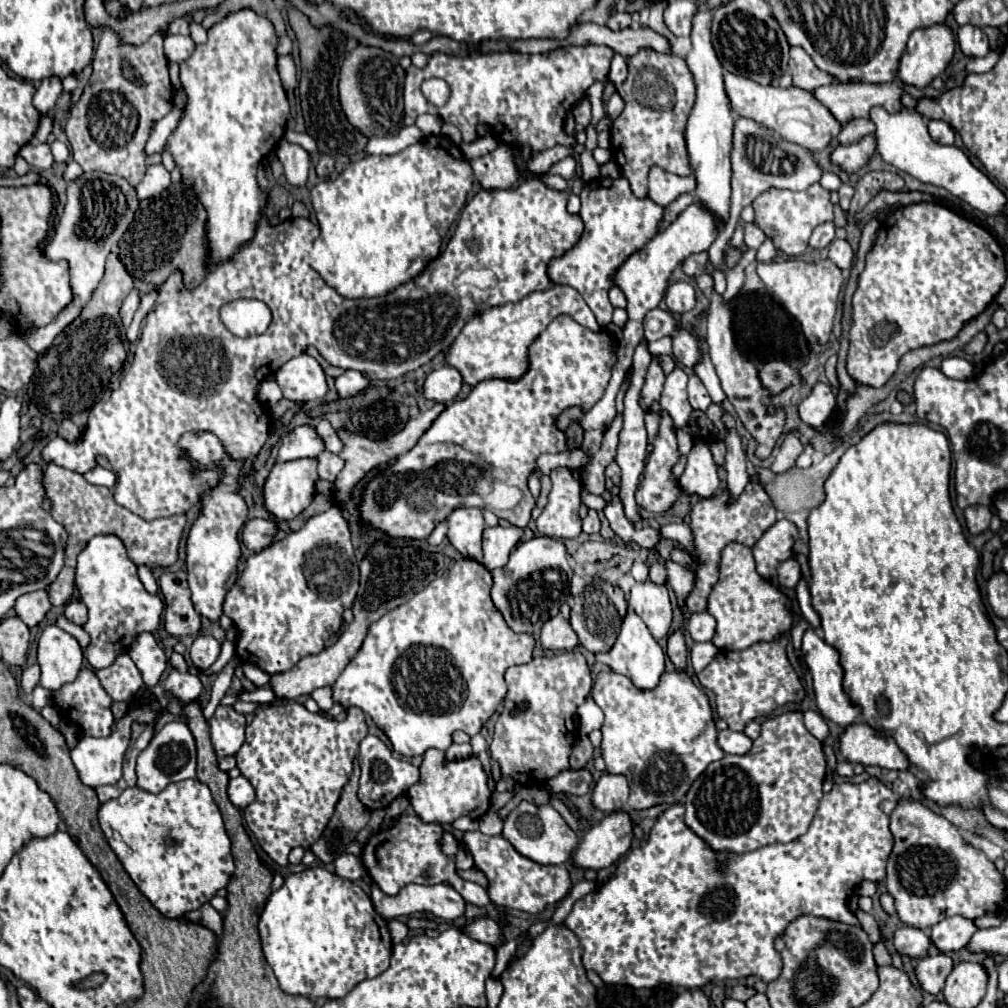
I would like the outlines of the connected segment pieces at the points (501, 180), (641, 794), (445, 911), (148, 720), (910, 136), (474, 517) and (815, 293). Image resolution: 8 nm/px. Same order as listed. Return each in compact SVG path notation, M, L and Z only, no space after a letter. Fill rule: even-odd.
M499 145L493 153L469 161L475 181L485 189L511 189L521 177L513 163L513 153L507 145Z
M681 629L667 637L667 657L675 665L675 671L664 672L657 689L637 689L629 677L621 677L613 671L601 671L591 689L593 701L605 713L601 755L607 773L623 773L629 777L629 805L633 809L677 803L707 765L725 755L717 745L717 727L709 697L685 673L687 645ZM655 755L657 761L651 761Z
M377 885L371 889L375 911L391 921L415 911L429 911L445 921L455 921L465 913L463 897L449 885L407 885L399 895L389 897Z
M137 703L133 709L129 709L117 723L115 729L109 737L83 737L75 749L71 751L71 759L79 771L79 777L85 785L89 787L99 787L99 785L113 785L121 779L121 767L123 767L123 757L125 751L129 747L131 741L131 727L133 721L141 721L141 725L153 725L153 721L157 721L157 713L149 713L149 709L145 709L145 703Z
M873 107L869 119L877 125L877 151L887 163L917 177L923 183L945 187L951 195L967 201L973 209L979 209L985 215L1001 215L1005 211L1007 197L1001 193L1001 189L995 187L959 147L935 143L927 131L927 121L919 113L913 109L903 109L901 113L889 115L885 109Z
M459 507L447 517L447 539L463 555L475 561L481 561L481 533L485 529L481 509L477 507Z
M789 259L789 261L771 261L771 263L759 263L757 273L765 287L773 291L785 309L799 321L801 331L807 339L807 343L827 343L831 337L835 313L837 313L837 301L843 287L843 275L833 261L823 259L817 263L805 263L801 259Z

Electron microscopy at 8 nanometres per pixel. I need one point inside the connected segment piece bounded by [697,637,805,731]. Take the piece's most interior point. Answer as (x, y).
(749, 684)

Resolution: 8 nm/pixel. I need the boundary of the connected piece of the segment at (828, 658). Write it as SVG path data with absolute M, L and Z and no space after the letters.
M807 629L805 635L803 635L803 651L805 651L805 661L807 661L809 669L811 669L815 699L817 699L817 707L819 707L821 715L825 719L837 723L839 727L853 725L861 717L861 707L857 703L849 701L849 697L847 697L847 693L843 689L843 675L845 675L845 671L843 671L843 667L839 663L837 649L833 649L823 639L819 639L813 629Z

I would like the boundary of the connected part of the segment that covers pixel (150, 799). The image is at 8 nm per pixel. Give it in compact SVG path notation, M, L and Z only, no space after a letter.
M183 779L169 783L165 791L153 795L139 787L125 789L117 799L105 801L99 807L101 829L123 863L125 871L137 885L137 889L153 903L153 907L165 917L183 917L185 913L209 903L211 897L223 889L235 869L231 857L231 841L225 833L219 807L215 805L209 787L197 779Z

